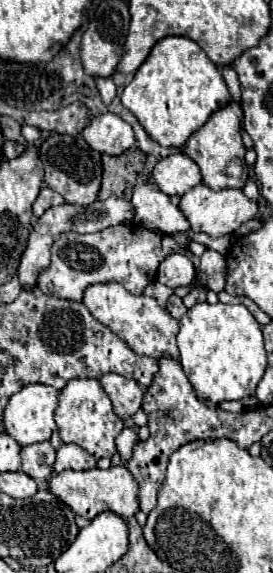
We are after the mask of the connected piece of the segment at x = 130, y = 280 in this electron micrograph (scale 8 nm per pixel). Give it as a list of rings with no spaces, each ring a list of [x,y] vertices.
[[[115,225],[115,227],[107,227],[103,231],[91,233],[91,235],[77,235],[77,233],[67,233],[61,235],[53,247],[51,247],[51,267],[47,271],[43,271],[43,275],[39,275],[39,289],[51,297],[57,299],[69,299],[69,301],[81,301],[83,299],[83,291],[89,285],[95,283],[109,283],[109,281],[117,281],[121,283],[129,293],[133,295],[141,295],[143,289],[155,281],[155,273],[159,263],[171,255],[177,253],[179,245],[173,241],[173,237],[169,235],[161,235],[153,233],[145,227],[139,225]]]

